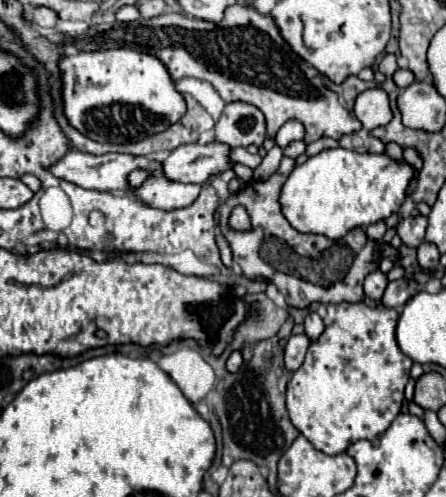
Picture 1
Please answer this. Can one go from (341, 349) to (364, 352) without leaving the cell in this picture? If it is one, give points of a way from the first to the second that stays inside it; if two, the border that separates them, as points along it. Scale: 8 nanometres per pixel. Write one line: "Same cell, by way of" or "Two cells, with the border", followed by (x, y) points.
Same cell, by way of (350, 354)

